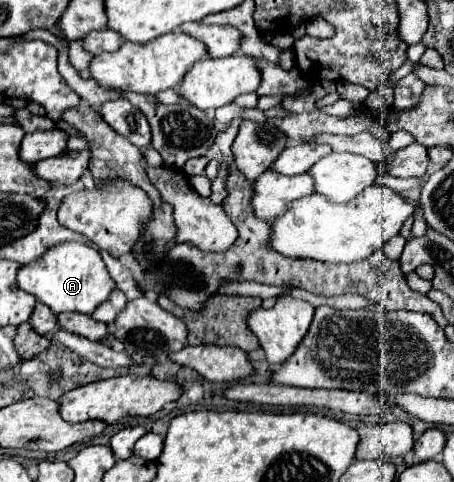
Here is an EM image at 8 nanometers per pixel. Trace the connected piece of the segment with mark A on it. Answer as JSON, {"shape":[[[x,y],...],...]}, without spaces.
{"shape":[[[59,243],[49,249],[43,259],[23,265],[19,271],[19,287],[35,295],[37,301],[51,307],[55,313],[77,311],[91,315],[115,289],[101,255],[97,249],[83,243]]]}

